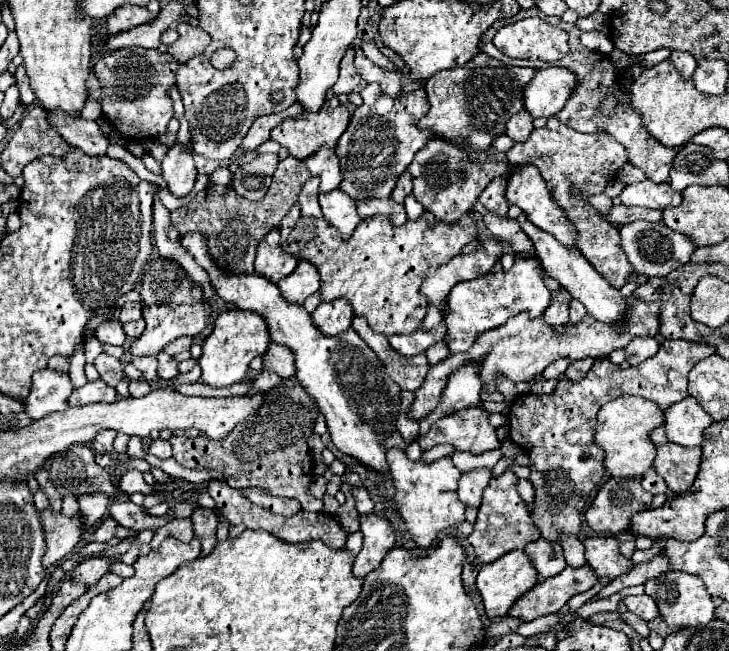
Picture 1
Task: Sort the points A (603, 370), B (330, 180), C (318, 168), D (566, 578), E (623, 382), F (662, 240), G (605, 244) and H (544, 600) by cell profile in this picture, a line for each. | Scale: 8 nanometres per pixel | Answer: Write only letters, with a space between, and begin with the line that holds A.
A E
B C
D H
F
G

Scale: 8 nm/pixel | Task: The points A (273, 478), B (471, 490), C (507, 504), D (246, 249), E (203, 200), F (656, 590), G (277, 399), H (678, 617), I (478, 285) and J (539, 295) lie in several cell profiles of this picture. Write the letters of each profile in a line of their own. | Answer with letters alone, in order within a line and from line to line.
A G
B
C
D E
F H
I J

